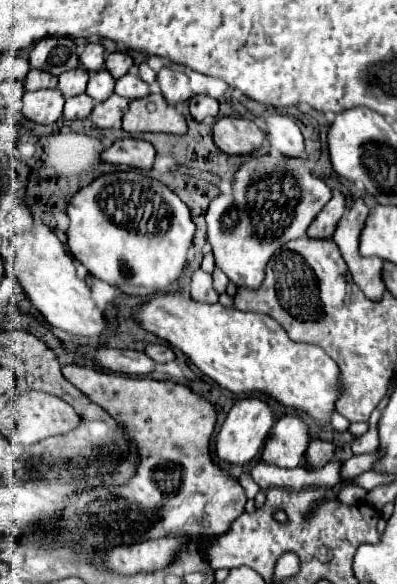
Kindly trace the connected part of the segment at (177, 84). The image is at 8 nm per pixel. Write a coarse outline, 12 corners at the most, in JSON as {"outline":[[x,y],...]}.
{"outline":[[163,67],[157,73],[169,105],[193,97],[189,77]]}

